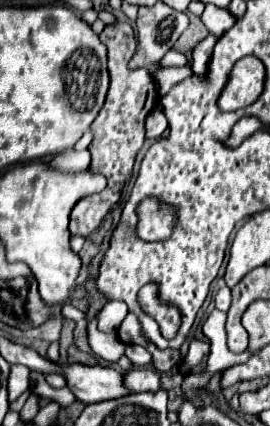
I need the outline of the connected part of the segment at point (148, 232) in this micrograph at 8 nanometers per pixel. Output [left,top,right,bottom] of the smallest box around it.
[137,195,177,241]

